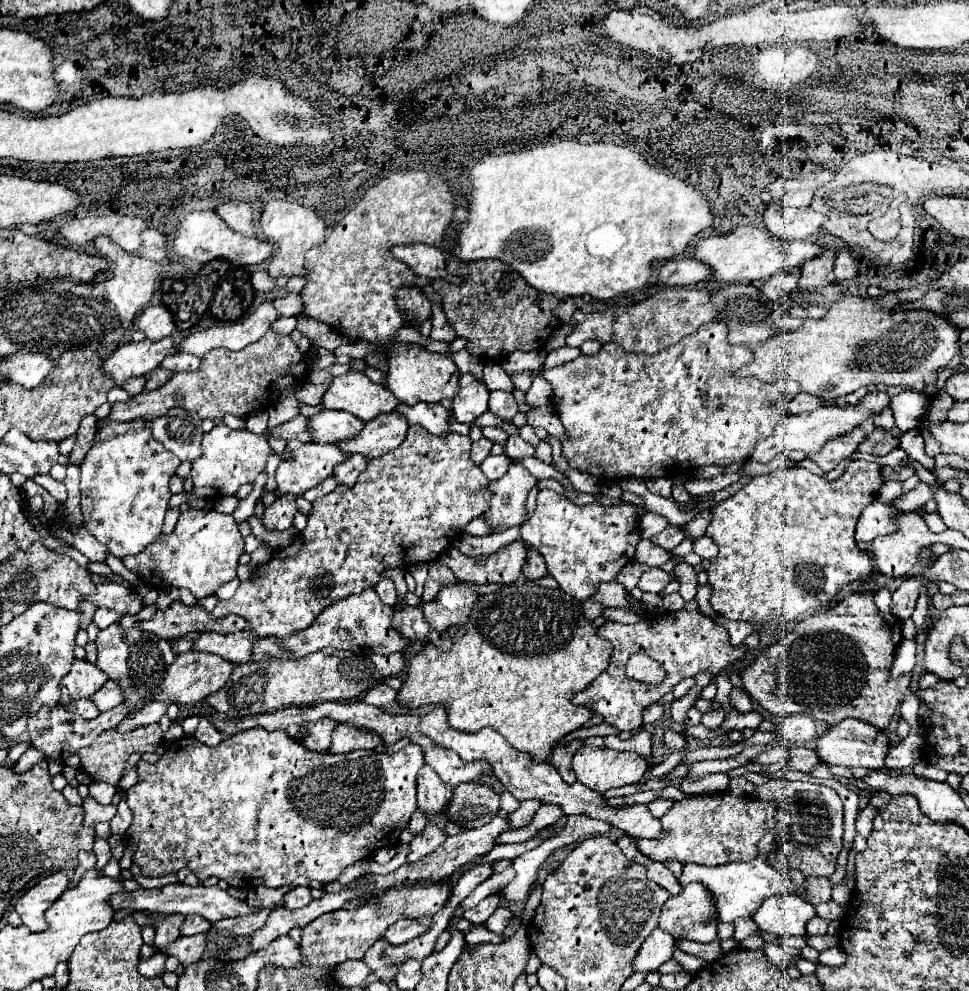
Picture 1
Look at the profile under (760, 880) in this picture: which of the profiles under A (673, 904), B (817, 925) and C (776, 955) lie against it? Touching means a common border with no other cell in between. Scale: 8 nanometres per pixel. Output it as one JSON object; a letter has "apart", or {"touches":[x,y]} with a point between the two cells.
{"A":{"touches":[708,895]},"B":"apart","C":"apart"}

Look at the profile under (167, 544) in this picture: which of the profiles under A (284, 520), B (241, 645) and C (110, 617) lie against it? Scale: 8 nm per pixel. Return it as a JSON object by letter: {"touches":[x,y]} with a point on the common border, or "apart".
{"A":"apart","B":"apart","C":"apart"}

